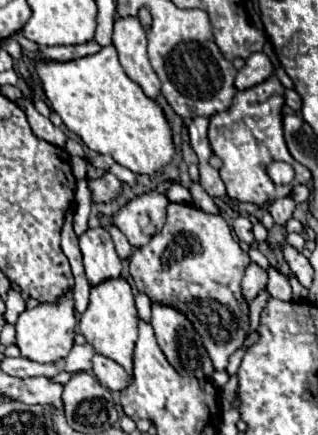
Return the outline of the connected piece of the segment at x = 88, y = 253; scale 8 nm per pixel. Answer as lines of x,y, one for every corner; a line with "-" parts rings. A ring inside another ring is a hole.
89,228
79,236
79,248
83,254
85,274
91,286
115,278
121,274
121,260
115,254
115,246
105,228

